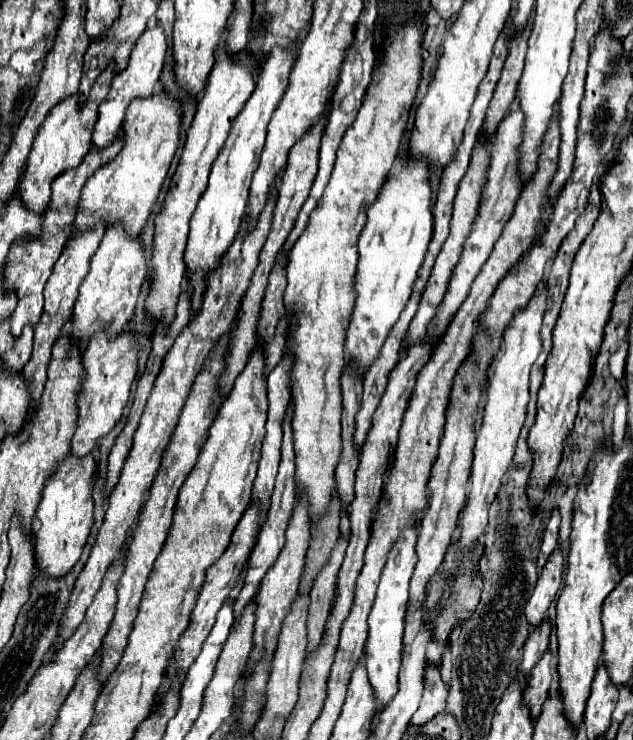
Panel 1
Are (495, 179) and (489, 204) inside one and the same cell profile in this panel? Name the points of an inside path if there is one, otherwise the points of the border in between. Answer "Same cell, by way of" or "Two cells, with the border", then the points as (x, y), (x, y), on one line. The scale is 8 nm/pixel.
Same cell, by way of (494, 192)

